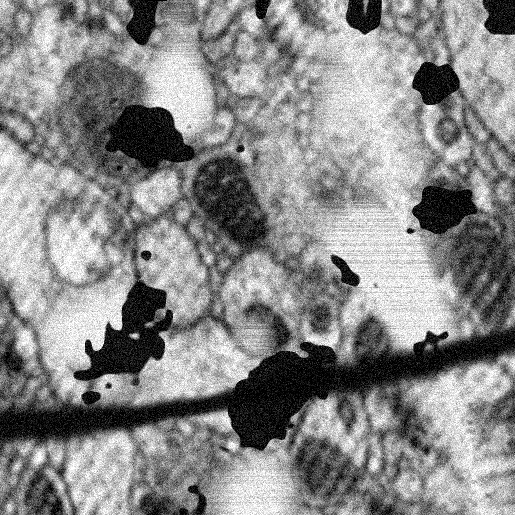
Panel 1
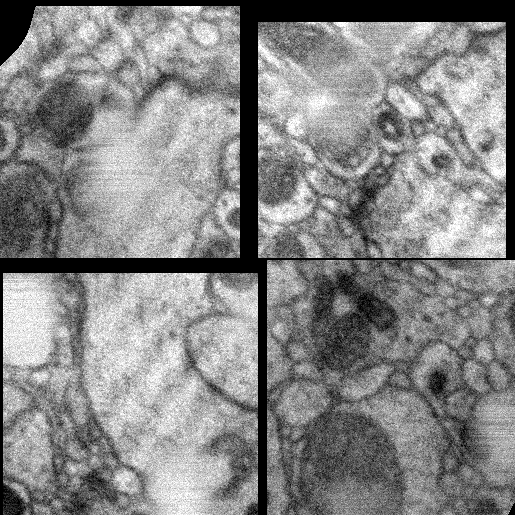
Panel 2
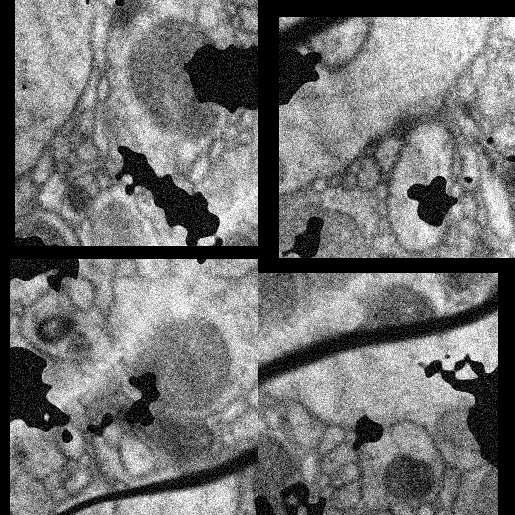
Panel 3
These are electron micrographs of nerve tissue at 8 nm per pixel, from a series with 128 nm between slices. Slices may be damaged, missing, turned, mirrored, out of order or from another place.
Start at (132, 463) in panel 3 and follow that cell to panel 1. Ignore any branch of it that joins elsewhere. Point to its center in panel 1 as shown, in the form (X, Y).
(155, 197)

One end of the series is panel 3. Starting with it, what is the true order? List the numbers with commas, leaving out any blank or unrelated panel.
3, 2, 1

